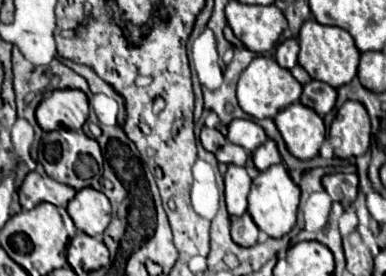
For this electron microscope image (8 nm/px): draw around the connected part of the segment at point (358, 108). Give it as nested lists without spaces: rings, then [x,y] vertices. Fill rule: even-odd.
[[[346,101],[332,125],[330,125],[330,139],[338,139],[338,147],[334,155],[340,159],[360,157],[370,147],[370,119],[368,111],[360,101]]]

